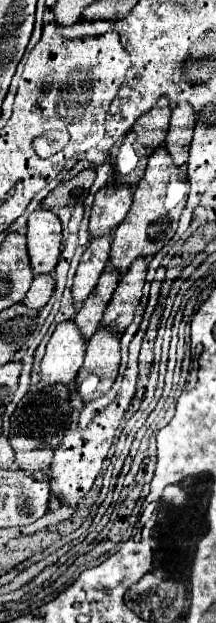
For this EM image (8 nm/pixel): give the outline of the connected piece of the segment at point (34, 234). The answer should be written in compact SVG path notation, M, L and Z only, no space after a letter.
M34 210L28 218L28 256L34 274L52 272L58 256L60 256L60 238L62 226L54 212L50 210Z

